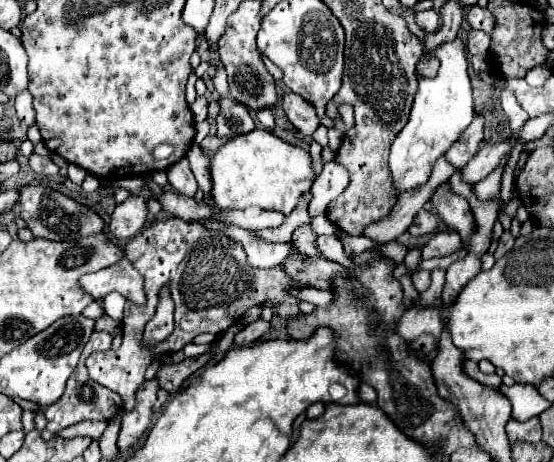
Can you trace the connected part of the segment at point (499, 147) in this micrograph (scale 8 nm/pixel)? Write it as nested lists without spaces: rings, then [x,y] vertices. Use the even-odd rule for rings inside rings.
[[[509,140],[481,146],[477,156],[465,168],[461,168],[461,180],[469,182],[469,184],[475,184],[475,182],[483,180],[491,170],[497,168],[501,156],[509,150],[509,146],[511,146]]]

